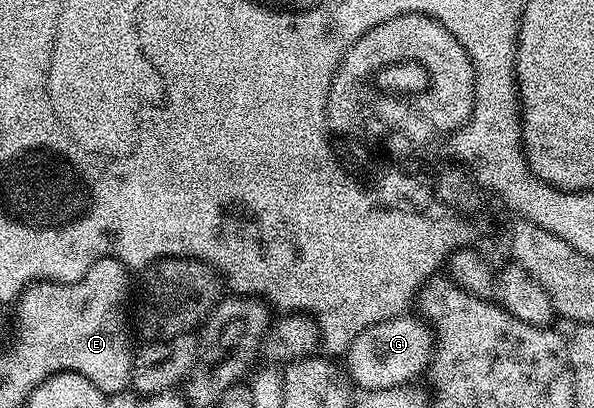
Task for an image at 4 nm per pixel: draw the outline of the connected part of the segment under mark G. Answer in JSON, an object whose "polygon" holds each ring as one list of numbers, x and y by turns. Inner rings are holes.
{"polygon":[[409,317,383,320,355,336,355,340,349,345,349,351,343,356,343,370,348,381,356,389,358,386,358,391,404,386,428,371,433,360,435,341,432,329,420,317]]}

